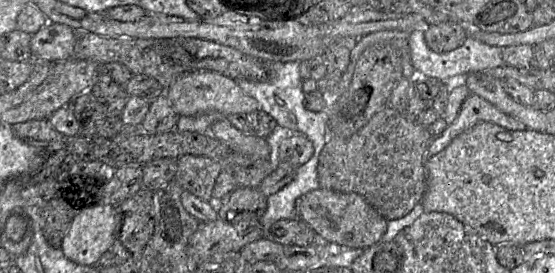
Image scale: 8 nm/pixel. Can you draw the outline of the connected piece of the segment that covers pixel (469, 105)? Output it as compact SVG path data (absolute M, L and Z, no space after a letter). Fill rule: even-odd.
M476 94L464 101L456 119L441 135L435 137L425 154L426 160L445 149L458 135L480 122L492 122L509 130L525 130L527 126Z

